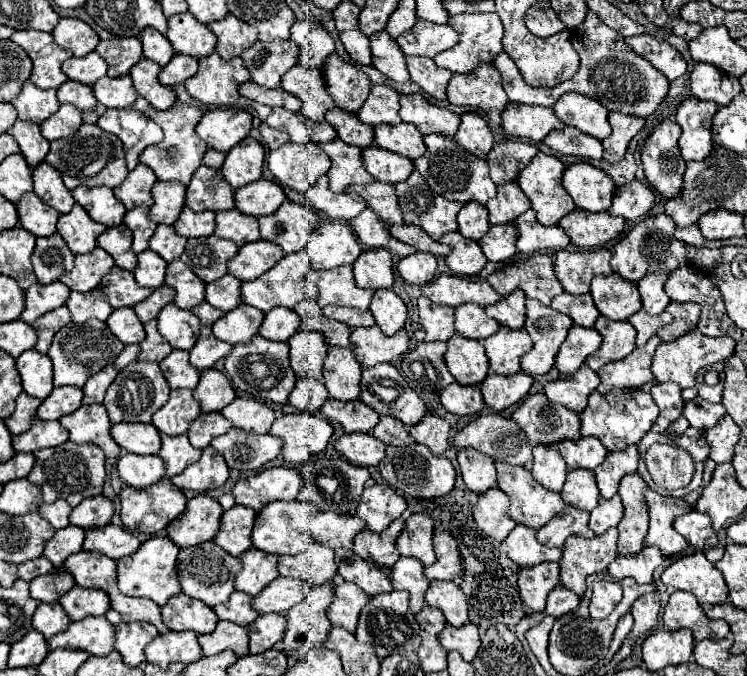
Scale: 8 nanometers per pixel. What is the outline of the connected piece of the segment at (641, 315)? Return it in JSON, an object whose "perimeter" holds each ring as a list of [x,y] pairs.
{"perimeter":[[[641,310],[635,316],[631,316],[629,322],[637,330],[637,346],[643,346],[661,326],[667,324],[667,314],[665,316],[649,316],[645,310]]]}

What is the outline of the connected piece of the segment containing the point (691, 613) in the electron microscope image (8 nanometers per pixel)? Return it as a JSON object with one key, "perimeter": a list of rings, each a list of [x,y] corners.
{"perimeter":[[[673,592],[663,610],[663,622],[669,630],[687,628],[697,642],[721,640],[729,634],[729,626],[723,620],[709,620],[691,592]]]}

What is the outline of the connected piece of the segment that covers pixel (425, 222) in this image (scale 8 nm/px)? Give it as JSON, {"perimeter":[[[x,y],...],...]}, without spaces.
{"perimeter":[[[413,170],[405,182],[395,184],[395,192],[405,224],[423,228],[433,240],[447,232],[457,232],[457,214],[463,204],[433,192],[419,172]]]}

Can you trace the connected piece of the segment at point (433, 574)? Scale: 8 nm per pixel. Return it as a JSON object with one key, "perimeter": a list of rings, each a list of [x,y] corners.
{"perimeter":[[[447,532],[435,534],[433,548],[435,548],[437,562],[431,564],[431,566],[425,566],[427,580],[435,582],[435,580],[455,580],[455,578],[461,578],[463,562],[461,562],[455,538],[451,534],[447,534]]]}

